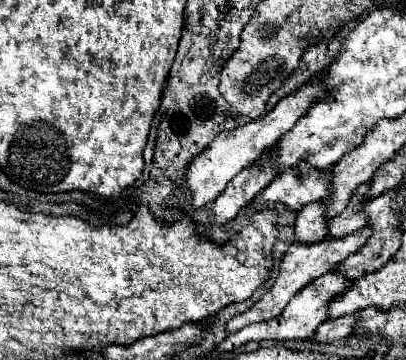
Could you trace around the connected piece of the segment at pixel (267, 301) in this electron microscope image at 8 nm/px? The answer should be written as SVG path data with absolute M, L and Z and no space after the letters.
M363 228L363 230L357 230L355 234L349 234L345 238L333 238L333 240L323 240L323 242L315 242L313 246L297 246L297 244L291 244L289 250L285 252L283 260L281 260L281 268L279 268L279 274L275 278L275 284L263 294L263 298L253 304L249 310L233 316L229 322L227 322L227 334L235 334L237 330L253 324L253 322L265 322L265 320L271 320L271 318L277 318L285 306L289 304L289 300L303 288L307 286L309 282L313 282L315 278L331 272L341 260L345 260L349 254L357 252L365 242L367 238L371 236L371 228Z

